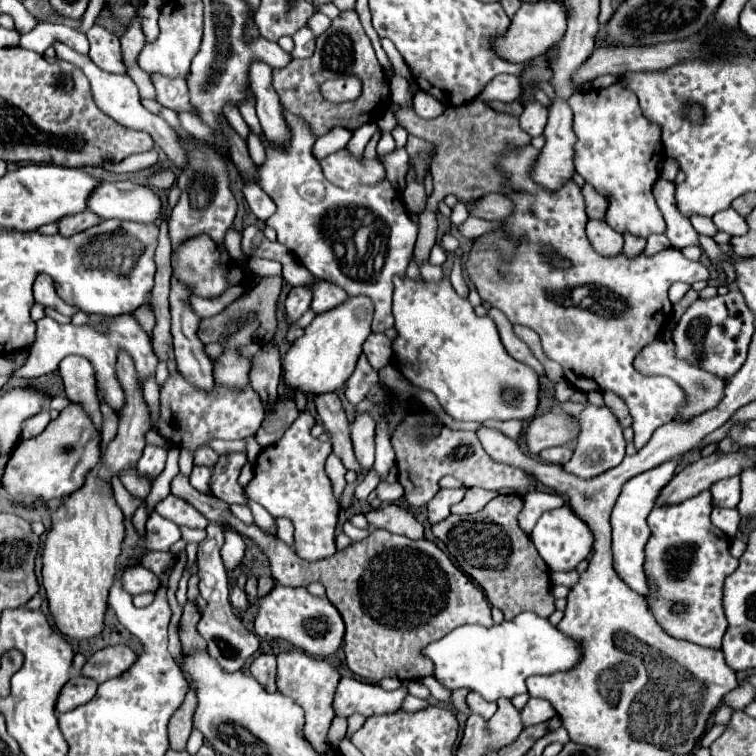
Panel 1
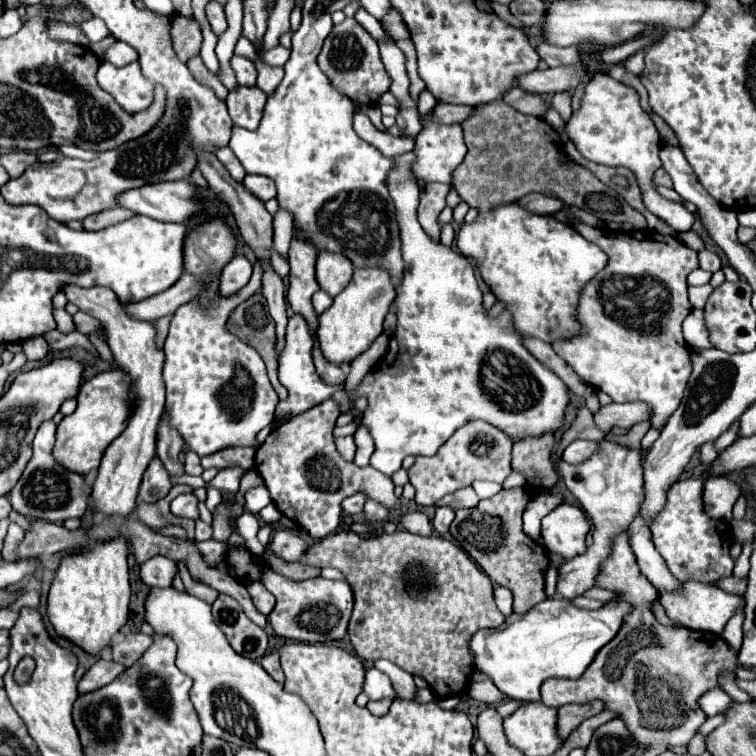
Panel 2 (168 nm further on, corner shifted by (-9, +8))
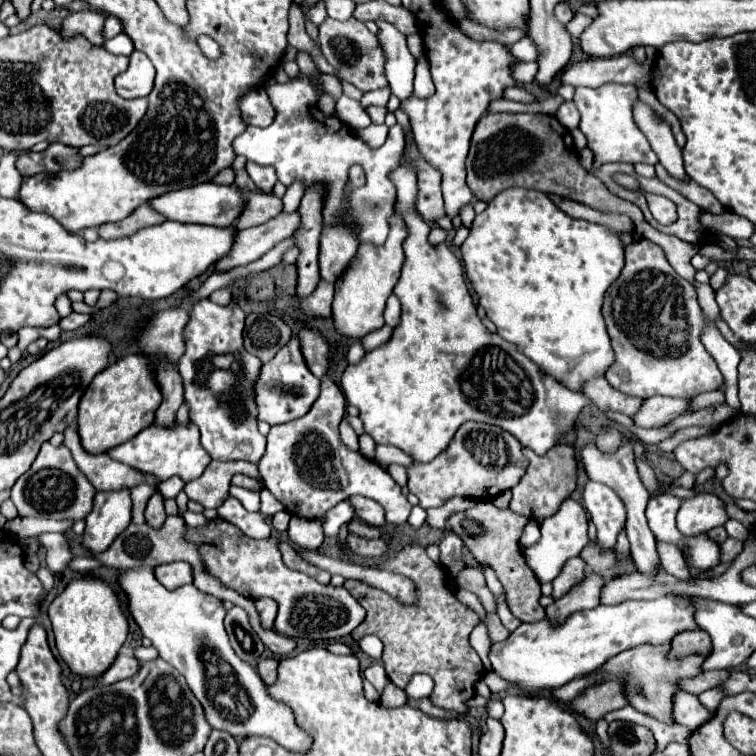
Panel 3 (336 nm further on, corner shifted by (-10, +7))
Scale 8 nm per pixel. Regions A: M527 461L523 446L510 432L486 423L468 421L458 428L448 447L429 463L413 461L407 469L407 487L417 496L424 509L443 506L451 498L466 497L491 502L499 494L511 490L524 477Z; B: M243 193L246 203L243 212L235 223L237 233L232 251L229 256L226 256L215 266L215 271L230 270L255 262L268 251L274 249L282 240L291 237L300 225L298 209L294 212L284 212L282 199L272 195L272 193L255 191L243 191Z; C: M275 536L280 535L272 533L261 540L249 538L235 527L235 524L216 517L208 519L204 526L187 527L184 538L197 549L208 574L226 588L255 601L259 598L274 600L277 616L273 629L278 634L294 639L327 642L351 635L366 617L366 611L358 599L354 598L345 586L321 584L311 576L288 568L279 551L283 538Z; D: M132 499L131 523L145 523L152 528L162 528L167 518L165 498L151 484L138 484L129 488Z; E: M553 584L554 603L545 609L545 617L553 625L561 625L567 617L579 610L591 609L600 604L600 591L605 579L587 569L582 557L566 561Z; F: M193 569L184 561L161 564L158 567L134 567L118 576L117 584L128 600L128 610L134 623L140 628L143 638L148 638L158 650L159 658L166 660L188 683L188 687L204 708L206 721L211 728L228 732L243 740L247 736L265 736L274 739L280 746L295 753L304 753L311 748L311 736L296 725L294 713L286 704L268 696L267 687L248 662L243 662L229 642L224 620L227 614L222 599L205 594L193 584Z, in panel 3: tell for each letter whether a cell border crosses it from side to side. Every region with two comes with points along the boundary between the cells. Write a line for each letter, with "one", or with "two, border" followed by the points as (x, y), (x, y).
A: one
B: two, border (282, 210), (271, 219), (259, 225), (237, 231)
C: one
D: two, border (157, 492), (146, 502), (143, 514), (145, 522)
E: two, border (588, 570), (580, 583), (555, 600)
F: two, border (155, 567), (155, 577), (169, 589), (186, 583), (192, 583)

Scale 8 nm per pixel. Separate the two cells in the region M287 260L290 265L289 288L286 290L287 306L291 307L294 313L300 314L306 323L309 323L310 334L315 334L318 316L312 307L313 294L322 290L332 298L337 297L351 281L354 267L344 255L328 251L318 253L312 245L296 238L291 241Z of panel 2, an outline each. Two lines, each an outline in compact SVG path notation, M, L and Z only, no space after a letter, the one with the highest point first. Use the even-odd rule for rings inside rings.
M294 238L288 253L290 265L287 306L309 323L310 334L315 334L318 316L312 307L312 296L320 290L315 277L318 252L306 241Z
M323 251L318 253L315 277L320 290L334 298L347 287L354 273L354 267L344 255Z

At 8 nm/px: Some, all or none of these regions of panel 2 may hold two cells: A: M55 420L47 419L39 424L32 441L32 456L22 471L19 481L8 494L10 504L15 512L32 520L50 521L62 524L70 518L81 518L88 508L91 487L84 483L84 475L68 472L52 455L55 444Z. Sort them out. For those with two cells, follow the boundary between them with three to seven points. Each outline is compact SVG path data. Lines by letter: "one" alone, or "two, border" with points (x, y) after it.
A: one

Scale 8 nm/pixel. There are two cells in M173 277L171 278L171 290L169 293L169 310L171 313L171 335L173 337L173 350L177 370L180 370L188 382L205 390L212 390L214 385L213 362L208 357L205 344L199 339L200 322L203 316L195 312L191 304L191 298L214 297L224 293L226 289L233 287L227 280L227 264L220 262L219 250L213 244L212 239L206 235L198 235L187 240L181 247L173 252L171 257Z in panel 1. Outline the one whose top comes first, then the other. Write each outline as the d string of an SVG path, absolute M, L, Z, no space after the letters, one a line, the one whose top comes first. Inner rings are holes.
M198 235L187 240L171 257L173 276L194 289L194 296L214 297L233 287L227 280L227 264L220 262L212 239Z
M177 276L171 278L171 290L169 293L169 310L171 313L171 335L173 337L173 350L177 370L180 370L188 382L196 387L205 390L212 390L214 385L213 362L214 359L208 357L205 344L199 339L200 322L203 322L203 316L195 312L191 304L191 298L194 297L194 289Z

